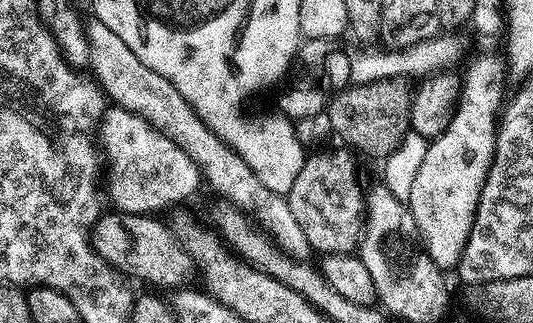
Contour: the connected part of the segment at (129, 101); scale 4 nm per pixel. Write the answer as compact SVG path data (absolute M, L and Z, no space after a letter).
M95 19L87 22L88 42L90 43L90 66L91 76L95 78L101 87L105 97L113 106L132 112L136 116L148 121L164 136L178 145L194 161L200 169L201 176L217 194L219 200L228 201L237 205L247 217L251 217L286 255L297 259L304 259L309 256L310 248L307 243L305 232L298 227L293 212L290 211L290 203L287 196L270 191L250 167L246 167L246 159L235 153L222 138L214 135L210 127L206 127L204 120L198 116L178 95L174 83L158 71L150 71L106 23Z

